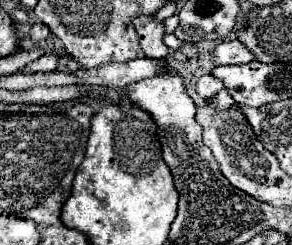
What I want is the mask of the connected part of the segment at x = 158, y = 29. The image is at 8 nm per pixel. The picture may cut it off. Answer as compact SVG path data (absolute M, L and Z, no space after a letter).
M152 16L134 18L134 28L140 38L140 48L146 56L168 56L170 48L164 44L164 24Z

